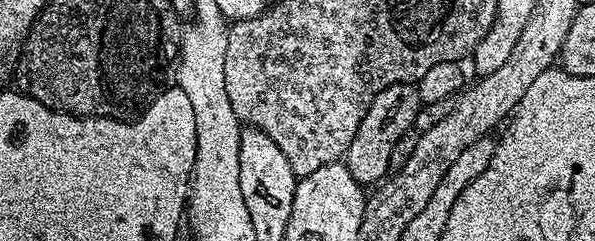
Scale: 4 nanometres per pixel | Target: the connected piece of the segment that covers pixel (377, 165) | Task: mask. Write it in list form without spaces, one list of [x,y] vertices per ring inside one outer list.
[[[410,83],[389,85],[389,89],[377,93],[373,105],[369,105],[365,117],[361,117],[361,126],[357,128],[357,135],[353,137],[345,156],[349,173],[353,173],[356,181],[364,185],[379,185],[388,178],[393,145],[397,145],[397,141],[401,141],[401,137],[414,128],[420,106],[418,86]]]

